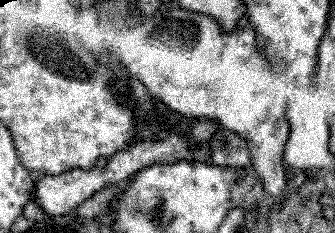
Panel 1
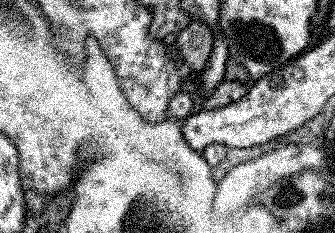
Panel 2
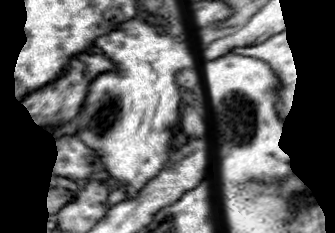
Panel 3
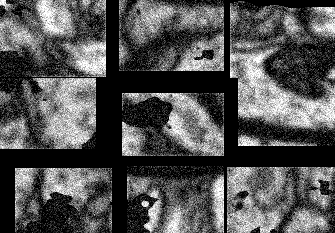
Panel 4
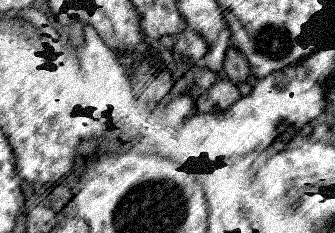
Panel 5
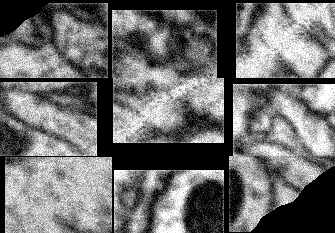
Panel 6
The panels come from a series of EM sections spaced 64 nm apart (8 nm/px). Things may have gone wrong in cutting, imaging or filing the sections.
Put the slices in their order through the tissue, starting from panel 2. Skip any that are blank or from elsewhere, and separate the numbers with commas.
2, 5, 6, 3, 1, 4

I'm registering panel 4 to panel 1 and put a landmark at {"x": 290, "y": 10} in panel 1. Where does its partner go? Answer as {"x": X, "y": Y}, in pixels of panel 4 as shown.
{"x": 59, "y": 97}

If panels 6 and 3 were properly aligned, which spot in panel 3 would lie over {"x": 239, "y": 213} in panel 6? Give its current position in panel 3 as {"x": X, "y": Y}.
{"x": 263, "y": 101}

